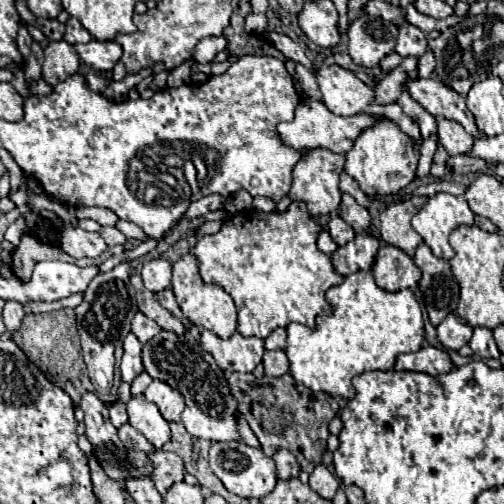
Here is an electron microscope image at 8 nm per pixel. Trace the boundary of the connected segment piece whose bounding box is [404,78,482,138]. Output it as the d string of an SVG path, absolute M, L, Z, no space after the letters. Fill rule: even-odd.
M414 78L414 80L404 82L404 88L434 118L456 120L474 138L482 136L480 130L476 128L474 116L466 108L464 98L456 96L456 92L452 92L452 88L444 88L444 84L440 84L436 78Z

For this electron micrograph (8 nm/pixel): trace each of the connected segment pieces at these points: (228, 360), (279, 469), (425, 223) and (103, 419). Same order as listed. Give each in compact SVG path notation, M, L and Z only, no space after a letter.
M202 332L202 346L210 352L224 368L224 372L252 372L256 364L262 362L264 342L260 338L246 338L240 334L232 334L230 338L222 340L214 332Z
M278 450L278 452L274 454L274 462L276 462L276 474L278 474L278 480L298 478L300 466L298 466L296 458L292 456L292 452L288 452L288 450Z
M444 192L434 194L430 202L412 218L412 228L430 246L432 254L444 260L450 260L454 256L448 244L448 236L462 224L474 224L472 210L468 208L464 198Z
M90 392L84 394L82 396L82 402L80 402L80 408L84 410L86 438L92 444L92 454L98 460L98 464L102 466L102 470L106 472L108 478L118 480L118 482L124 482L124 480L130 480L130 478L144 478L144 476L150 476L152 474L152 464L148 460L148 454L146 452L138 452L138 450L126 450L124 448L124 444L120 442L120 438L116 434L116 428L112 426L110 418L108 418L106 404L100 402L96 394L90 394Z

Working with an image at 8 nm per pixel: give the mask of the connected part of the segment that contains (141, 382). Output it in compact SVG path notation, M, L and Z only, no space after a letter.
M142 372L140 376L136 376L136 380L132 382L132 396L138 396L138 394L142 394L146 388L148 388L148 384L152 382L152 378L146 374L146 372Z

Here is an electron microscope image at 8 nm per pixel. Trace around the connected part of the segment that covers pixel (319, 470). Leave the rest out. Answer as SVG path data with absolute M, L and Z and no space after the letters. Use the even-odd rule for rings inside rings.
M316 466L314 472L310 474L310 488L318 496L322 496L326 500L332 500L336 490L340 488L340 482L338 482L338 478L332 472L328 472L326 466Z

